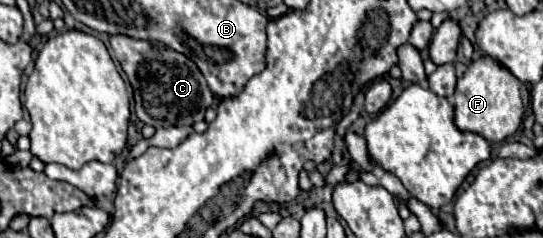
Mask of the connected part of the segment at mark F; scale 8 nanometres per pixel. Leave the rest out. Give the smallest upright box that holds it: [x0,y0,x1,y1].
[454,57,526,143]

